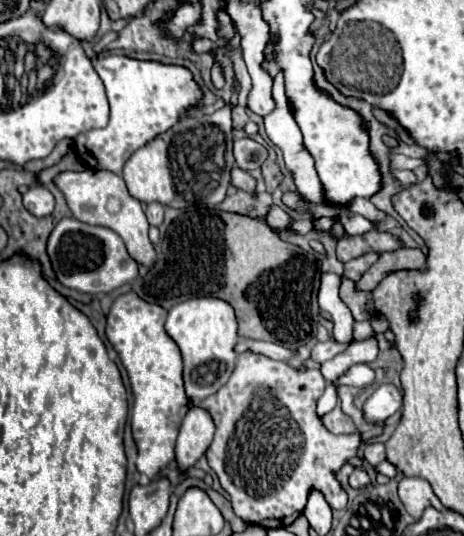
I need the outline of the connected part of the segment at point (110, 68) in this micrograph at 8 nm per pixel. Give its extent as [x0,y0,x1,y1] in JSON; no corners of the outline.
[74,54,200,174]

